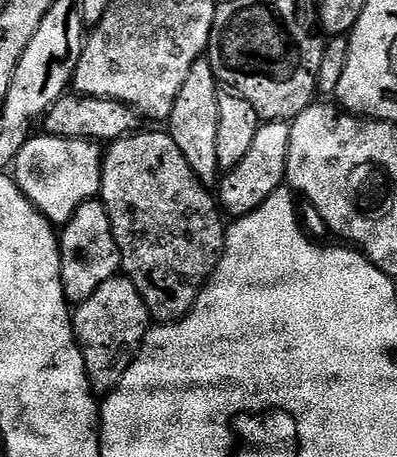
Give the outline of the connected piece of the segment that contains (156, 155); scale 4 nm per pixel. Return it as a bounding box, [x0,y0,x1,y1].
[99,133,225,324]

